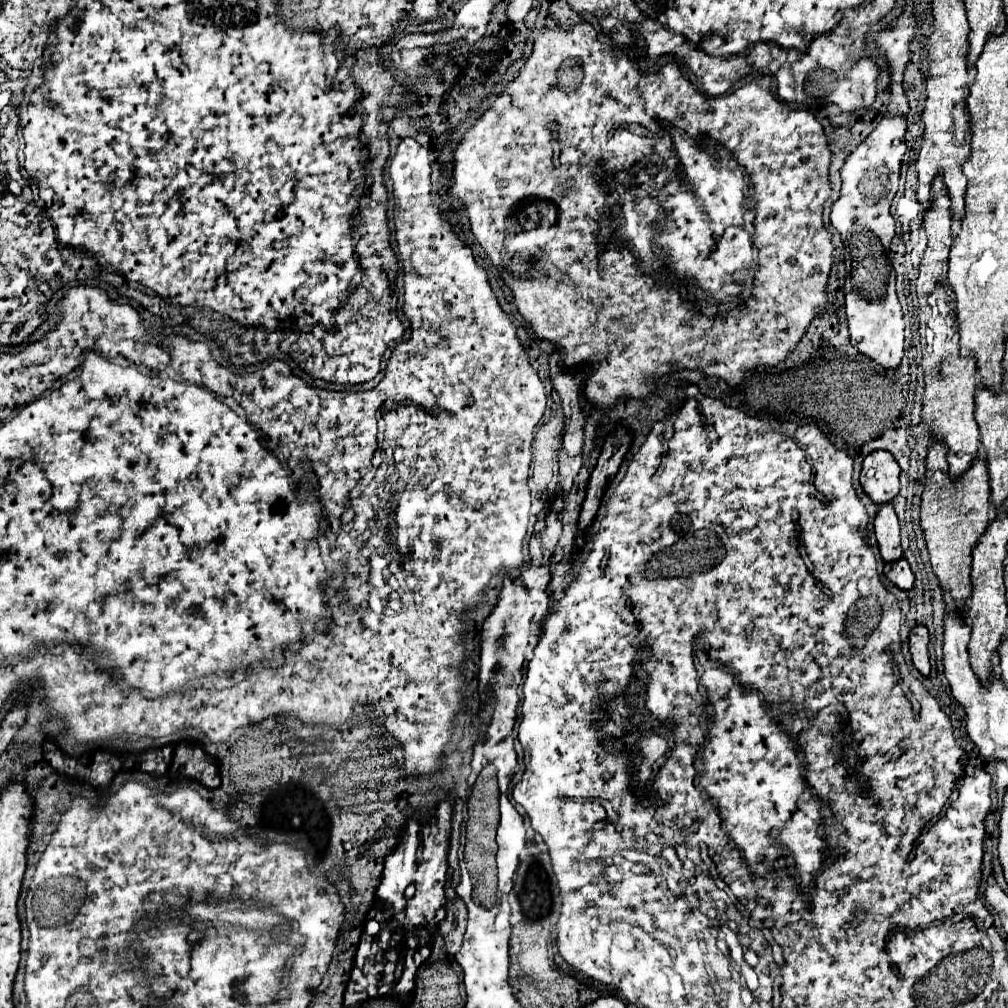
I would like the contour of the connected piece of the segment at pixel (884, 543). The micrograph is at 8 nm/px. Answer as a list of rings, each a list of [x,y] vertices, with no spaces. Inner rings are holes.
[[[884,504],[876,518],[874,518],[874,532],[878,540],[878,548],[884,562],[894,562],[902,558],[902,546],[900,546],[900,526],[896,512],[892,504]]]

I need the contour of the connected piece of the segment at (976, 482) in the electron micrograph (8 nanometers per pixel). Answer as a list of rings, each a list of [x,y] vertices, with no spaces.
[[[932,440],[926,458],[926,484],[922,494],[920,524],[926,536],[926,548],[930,554],[932,570],[938,576],[940,586],[944,586],[950,592],[956,608],[964,608],[972,592],[972,550],[990,524],[990,486],[986,464],[980,458],[976,458],[966,474],[962,474],[958,480],[950,480],[946,448],[940,442]]]

